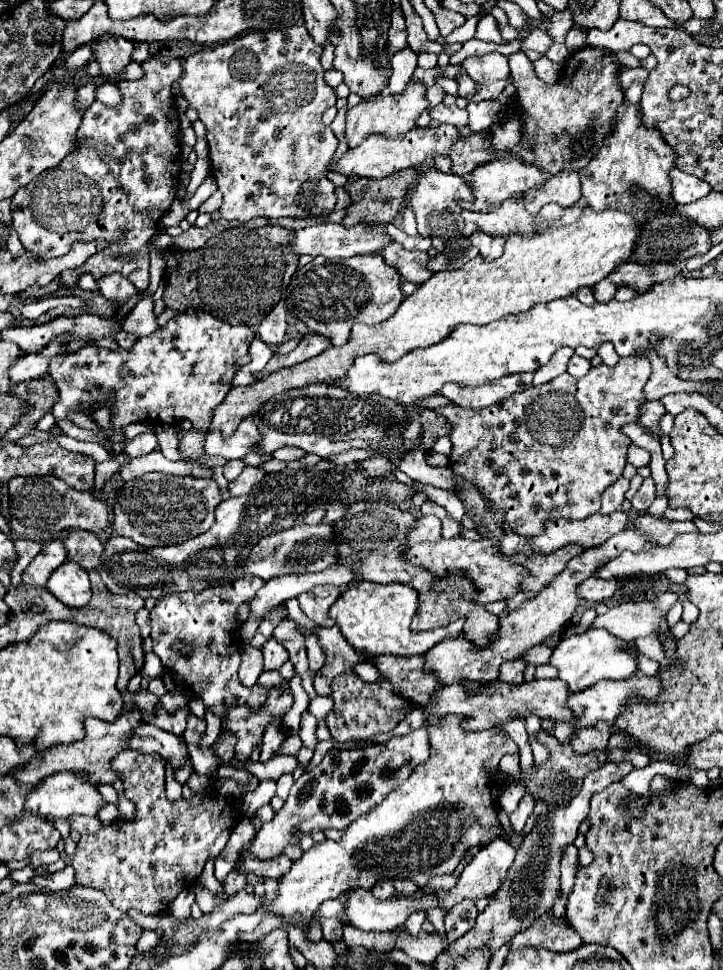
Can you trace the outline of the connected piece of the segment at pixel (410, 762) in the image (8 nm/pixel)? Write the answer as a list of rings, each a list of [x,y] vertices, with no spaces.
[[[427,726],[369,748],[329,750],[315,770],[305,772],[293,784],[283,808],[271,822],[263,824],[263,828],[253,838],[253,844],[249,844],[245,852],[249,852],[251,856],[261,856],[261,860],[269,860],[283,854],[287,846],[299,844],[303,834],[311,834],[315,830],[323,832],[327,828],[345,830],[353,820],[365,816],[365,812],[369,812],[373,804],[379,804],[393,788],[401,786],[411,776],[413,768],[417,768],[417,764],[425,764],[427,758]]]

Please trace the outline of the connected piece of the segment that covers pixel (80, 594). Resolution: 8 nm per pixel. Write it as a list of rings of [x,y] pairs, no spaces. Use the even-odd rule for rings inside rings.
[[[65,562],[61,564],[53,576],[47,582],[47,590],[57,596],[65,606],[69,608],[81,608],[89,602],[91,596],[91,584],[87,572],[75,564],[75,562]]]

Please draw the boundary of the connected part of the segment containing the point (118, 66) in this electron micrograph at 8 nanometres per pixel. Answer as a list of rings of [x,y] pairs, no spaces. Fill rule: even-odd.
[[[103,36],[93,44],[93,54],[95,60],[101,66],[101,72],[109,78],[109,82],[119,82],[123,70],[131,62],[135,44],[125,40],[125,38],[115,38],[115,36]]]

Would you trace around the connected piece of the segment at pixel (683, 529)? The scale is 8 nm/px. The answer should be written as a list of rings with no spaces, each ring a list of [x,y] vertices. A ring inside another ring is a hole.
[[[651,514],[637,516],[633,522],[645,536],[653,538],[657,544],[671,544],[679,534],[693,532],[697,534],[697,526],[693,522],[669,522],[665,518],[653,518]]]

